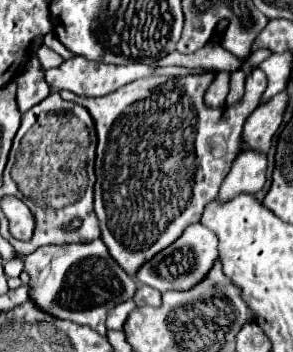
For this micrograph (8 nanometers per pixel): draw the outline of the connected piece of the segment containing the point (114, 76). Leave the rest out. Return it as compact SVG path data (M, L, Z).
M75 56L71 60L65 60L59 68L45 70L45 80L51 86L51 90L67 88L79 96L105 96L105 94L129 84L131 80L153 76L153 74L161 74L161 70L153 70L151 66L111 66L111 64L101 64L101 62L89 62L81 56Z

